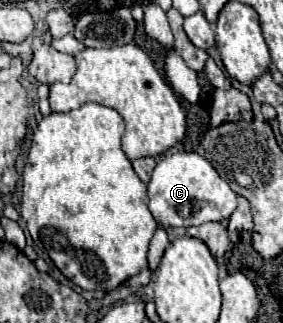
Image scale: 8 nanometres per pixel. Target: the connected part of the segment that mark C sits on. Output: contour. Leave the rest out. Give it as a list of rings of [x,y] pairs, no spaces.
[[[174,153],[164,155],[148,183],[150,213],[156,223],[166,227],[192,227],[208,221],[224,221],[236,209],[236,193],[216,173],[216,169],[198,153]]]

